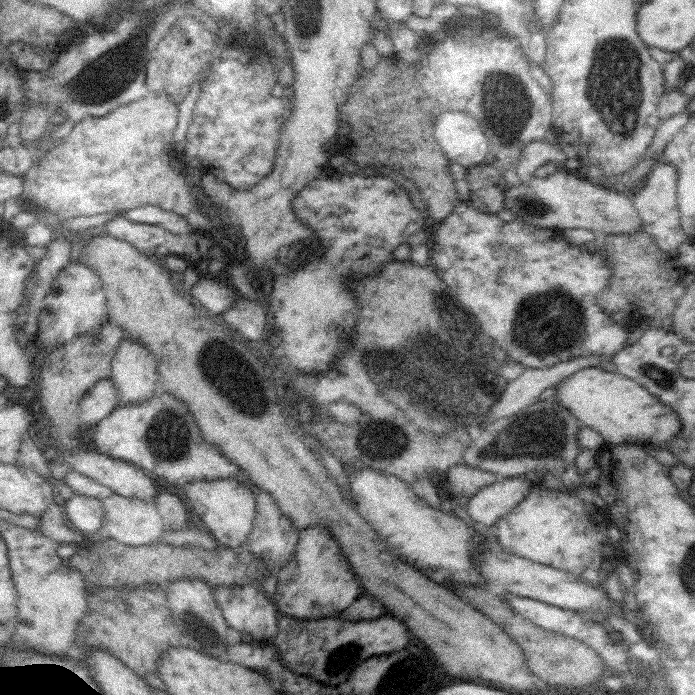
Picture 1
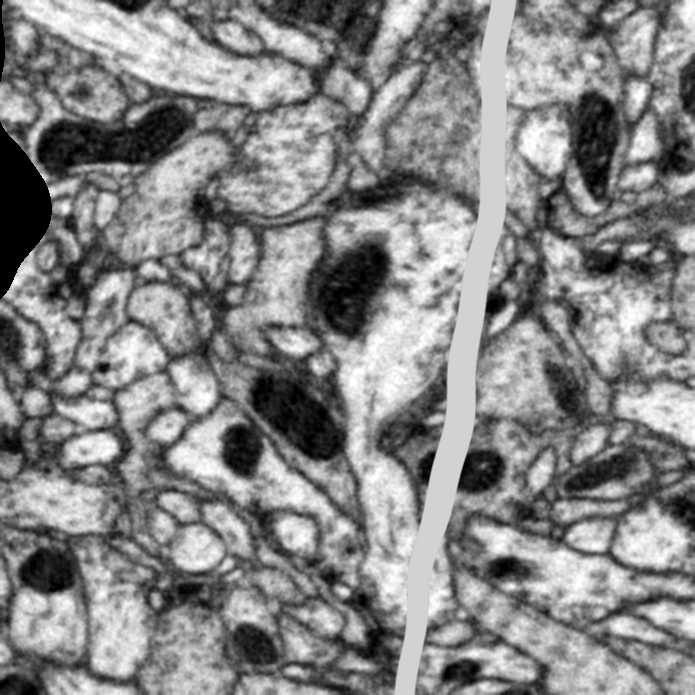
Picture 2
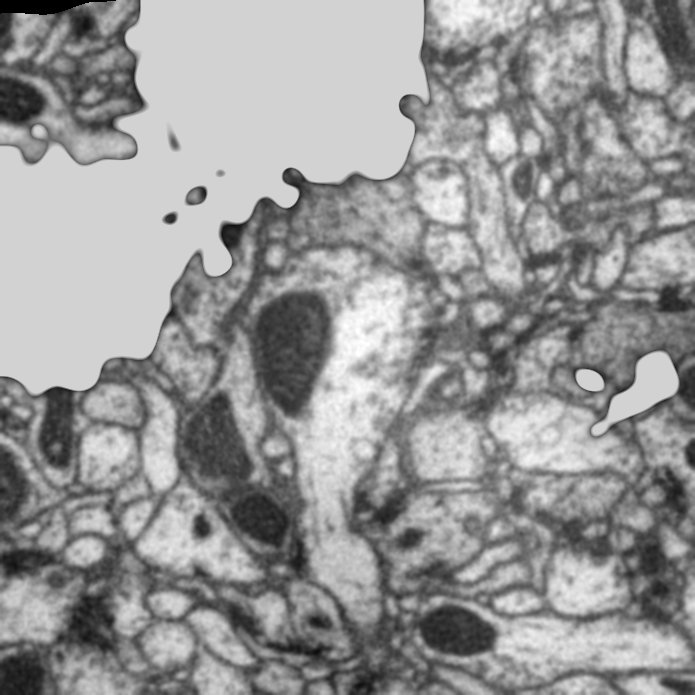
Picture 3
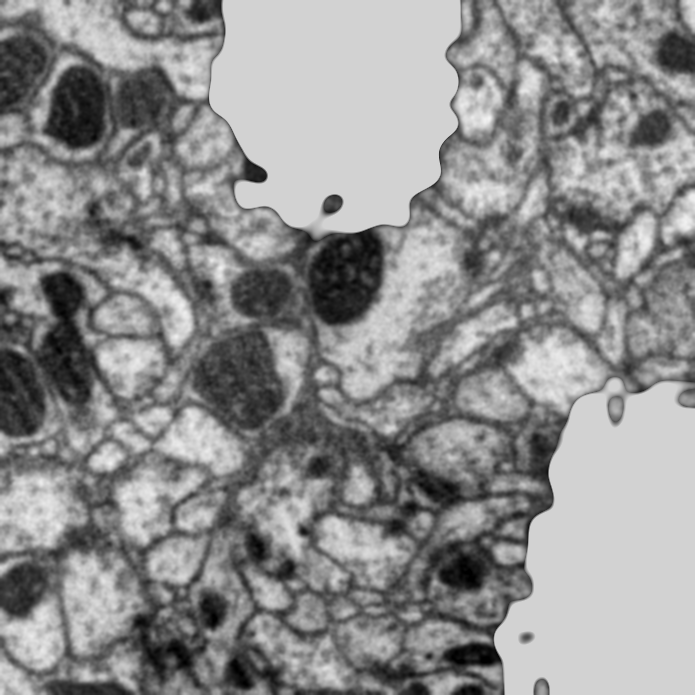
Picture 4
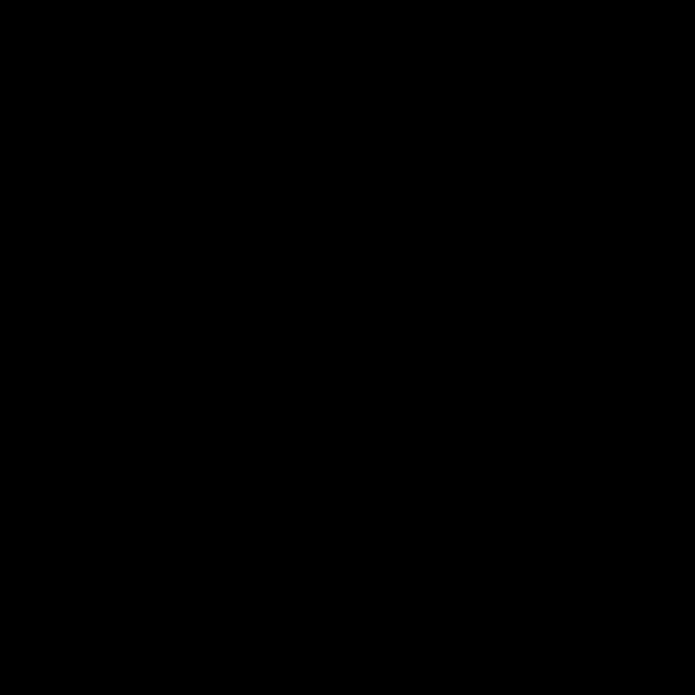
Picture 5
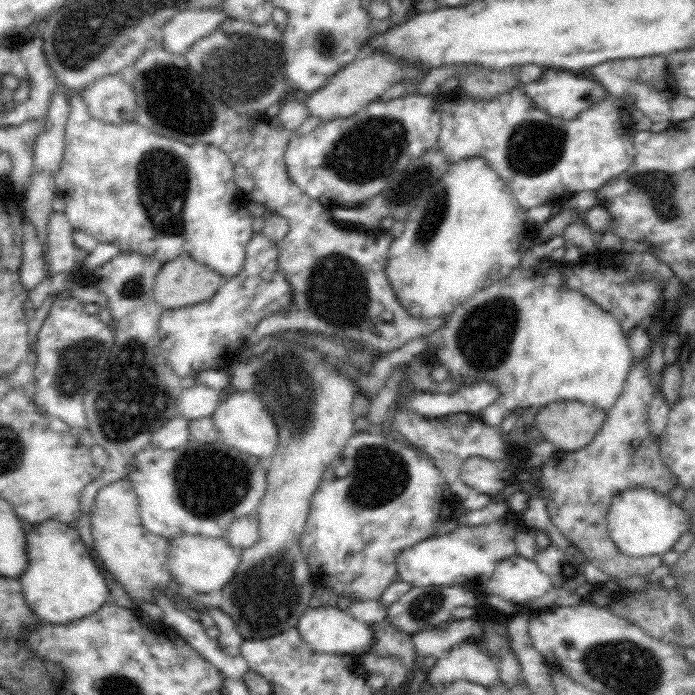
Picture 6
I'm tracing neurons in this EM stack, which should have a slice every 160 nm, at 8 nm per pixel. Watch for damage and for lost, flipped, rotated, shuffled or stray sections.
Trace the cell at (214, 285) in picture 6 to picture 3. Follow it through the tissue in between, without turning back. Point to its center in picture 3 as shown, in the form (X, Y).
(111, 402)

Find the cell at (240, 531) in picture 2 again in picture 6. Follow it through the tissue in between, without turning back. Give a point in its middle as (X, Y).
(325, 629)

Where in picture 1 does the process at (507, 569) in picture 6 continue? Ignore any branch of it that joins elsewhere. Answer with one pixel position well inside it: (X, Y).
(498, 499)

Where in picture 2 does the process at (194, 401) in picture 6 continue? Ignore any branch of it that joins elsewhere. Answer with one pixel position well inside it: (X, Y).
(169, 427)

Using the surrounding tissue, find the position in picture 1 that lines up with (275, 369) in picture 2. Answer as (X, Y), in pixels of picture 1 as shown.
(222, 332)

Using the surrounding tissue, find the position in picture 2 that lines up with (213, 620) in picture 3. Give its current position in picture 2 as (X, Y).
(246, 525)

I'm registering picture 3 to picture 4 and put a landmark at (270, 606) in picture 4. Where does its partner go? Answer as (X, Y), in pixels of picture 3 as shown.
(267, 679)

